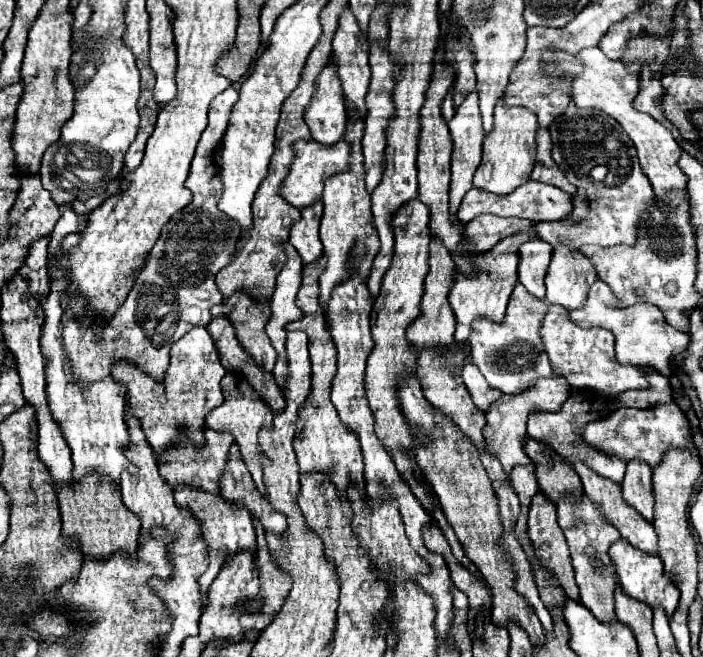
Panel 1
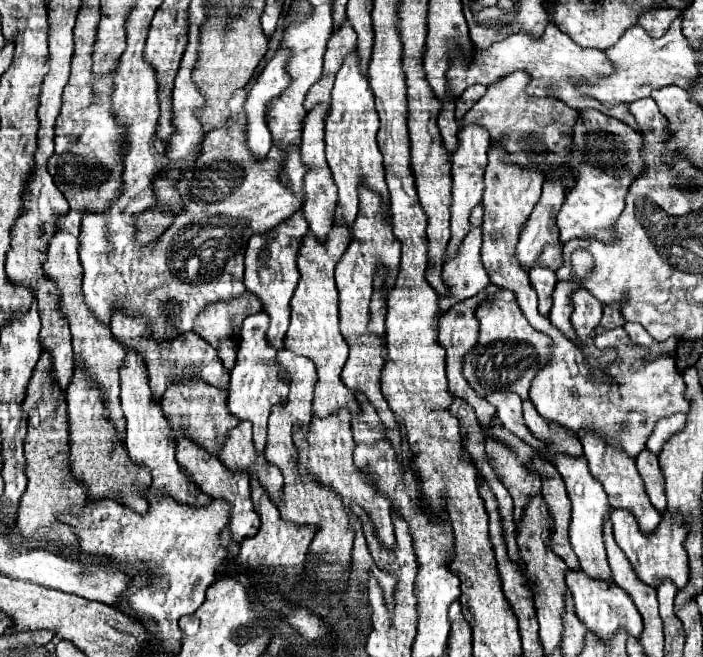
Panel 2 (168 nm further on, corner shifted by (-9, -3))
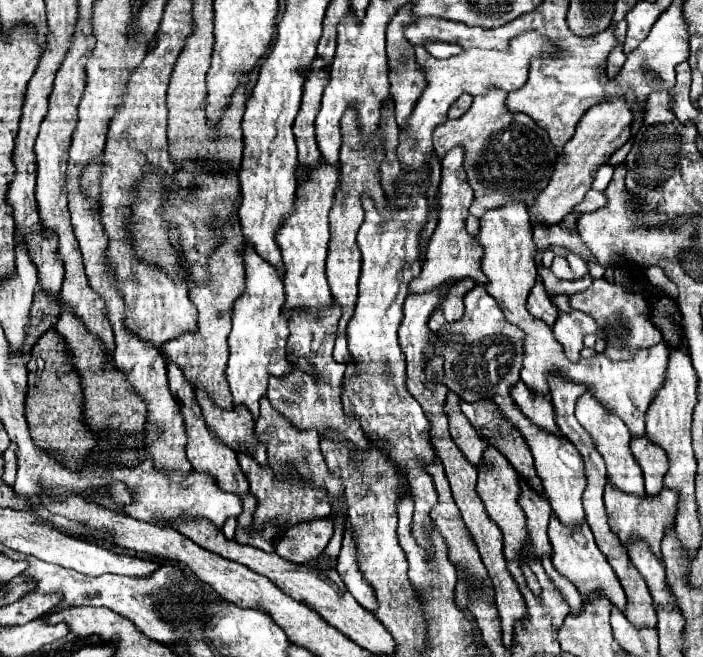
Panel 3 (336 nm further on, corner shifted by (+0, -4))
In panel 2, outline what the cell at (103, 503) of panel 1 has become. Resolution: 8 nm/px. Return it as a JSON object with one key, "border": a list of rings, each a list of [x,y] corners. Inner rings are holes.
{"border":[[[74,367],[74,379],[66,389],[66,401],[70,417],[70,469],[88,485],[88,497],[94,501],[110,497],[126,503],[138,513],[146,513],[148,501],[142,493],[150,487],[150,471],[142,471],[142,467],[134,467],[134,463],[130,463],[124,443],[118,443],[114,427],[110,427],[110,421],[106,419],[102,391],[98,391],[98,387],[90,387],[90,383],[86,383],[86,375],[82,375],[78,367]]]}

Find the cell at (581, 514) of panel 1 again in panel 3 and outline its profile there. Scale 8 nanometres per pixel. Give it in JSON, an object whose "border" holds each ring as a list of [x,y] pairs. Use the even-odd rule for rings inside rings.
{"border":[[[493,396],[493,402],[499,406],[501,416],[505,420],[509,420],[525,438],[533,460],[535,460],[535,468],[537,474],[541,474],[541,482],[545,484],[545,494],[551,502],[551,508],[555,512],[555,516],[561,520],[561,524],[565,526],[581,526],[585,522],[585,510],[583,510],[583,492],[587,486],[587,478],[585,478],[585,466],[581,460],[581,454],[577,452],[577,448],[561,438],[557,440],[557,436],[553,436],[551,432],[541,432],[539,428],[533,428],[533,424],[529,424],[529,420],[525,420],[525,416],[521,416],[517,404],[513,404],[511,398],[501,398],[501,396]]]}

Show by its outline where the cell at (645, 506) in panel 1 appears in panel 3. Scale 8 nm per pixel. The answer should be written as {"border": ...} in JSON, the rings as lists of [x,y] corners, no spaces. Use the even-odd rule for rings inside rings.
{"border":[[[645,436],[631,440],[631,452],[643,470],[645,492],[649,496],[657,496],[663,490],[665,468],[669,468],[665,454],[655,444],[649,444],[649,438],[645,438]]]}

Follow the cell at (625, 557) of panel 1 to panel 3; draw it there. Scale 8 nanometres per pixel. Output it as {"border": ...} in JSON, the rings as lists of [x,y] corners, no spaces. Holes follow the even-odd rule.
{"border":[[[605,488],[605,508],[607,508],[607,516],[609,516],[609,528],[619,536],[623,546],[629,546],[631,540],[643,540],[647,542],[647,546],[651,548],[651,552],[663,562],[661,558],[661,540],[667,534],[667,528],[673,526],[675,522],[675,514],[677,514],[677,492],[669,492],[669,490],[661,490],[661,496],[645,496],[641,500],[637,500],[637,496],[625,496],[625,492],[613,492],[613,488]]]}

